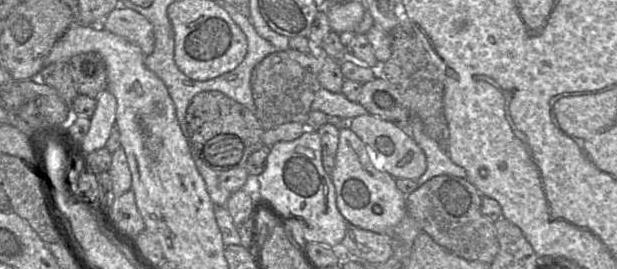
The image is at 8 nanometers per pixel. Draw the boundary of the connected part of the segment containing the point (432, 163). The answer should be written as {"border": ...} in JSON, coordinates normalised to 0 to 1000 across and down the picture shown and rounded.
{"border":[[[665,431],[661,491],[690,580],[692,625],[689,643],[674,673],[677,695],[713,651],[757,662],[755,636],[737,610],[726,569],[689,498],[684,454],[677,435]]]}

